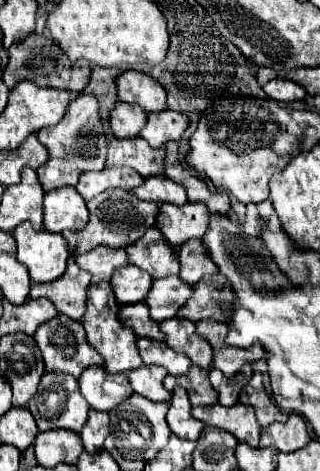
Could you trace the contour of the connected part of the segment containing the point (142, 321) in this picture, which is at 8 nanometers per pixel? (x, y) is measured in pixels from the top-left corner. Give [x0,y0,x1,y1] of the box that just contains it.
[118,305,164,341]

